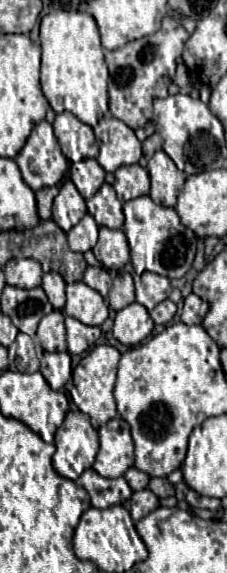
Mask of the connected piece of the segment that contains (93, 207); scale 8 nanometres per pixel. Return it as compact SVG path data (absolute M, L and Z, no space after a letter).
M103 183L101 189L87 199L87 209L95 217L97 225L109 227L109 229L121 229L123 227L123 203L117 199L115 189L109 183Z

